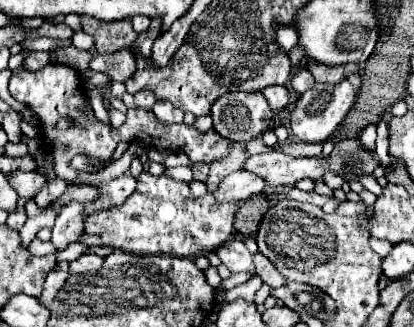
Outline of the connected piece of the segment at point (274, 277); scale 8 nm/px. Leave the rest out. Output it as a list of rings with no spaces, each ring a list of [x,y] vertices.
[[[255,253],[255,267],[257,267],[257,275],[263,279],[263,283],[267,283],[269,287],[281,287],[283,283],[287,283],[287,279],[273,267],[273,263],[269,263],[269,259],[265,259],[261,253]]]

